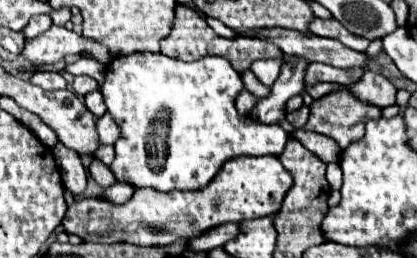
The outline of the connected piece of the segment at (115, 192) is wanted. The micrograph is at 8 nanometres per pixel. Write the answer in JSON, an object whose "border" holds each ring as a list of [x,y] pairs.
{"border":[[[115,183],[103,191],[103,199],[109,203],[115,203],[115,205],[127,203],[131,199],[131,195],[133,195],[133,187],[127,187],[127,183]]]}

